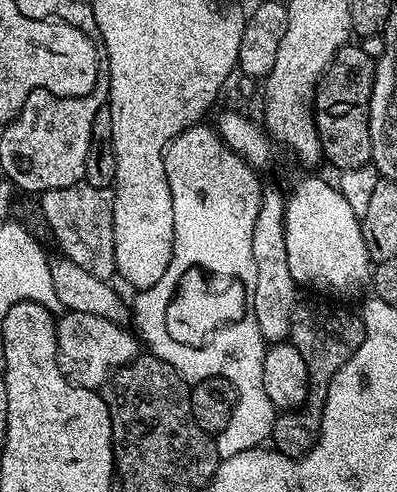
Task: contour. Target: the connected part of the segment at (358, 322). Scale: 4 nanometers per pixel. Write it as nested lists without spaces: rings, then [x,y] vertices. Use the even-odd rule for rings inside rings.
[[[301,304],[294,307],[289,315],[288,339],[303,354],[309,375],[309,393],[304,404],[296,410],[285,410],[276,417],[272,439],[277,439],[276,447],[285,454],[304,454],[313,447],[321,432],[323,406],[327,402],[327,390],[335,374],[353,357],[355,350],[363,342],[365,325],[362,317],[345,308],[333,304]]]

